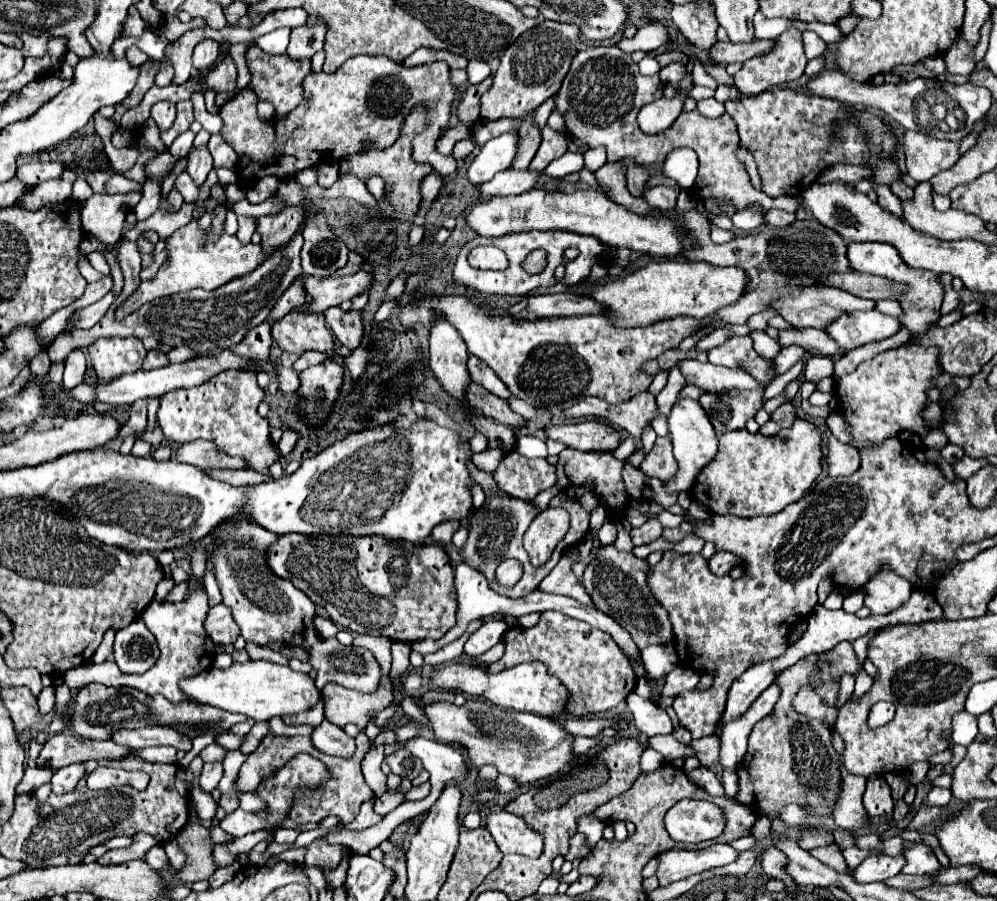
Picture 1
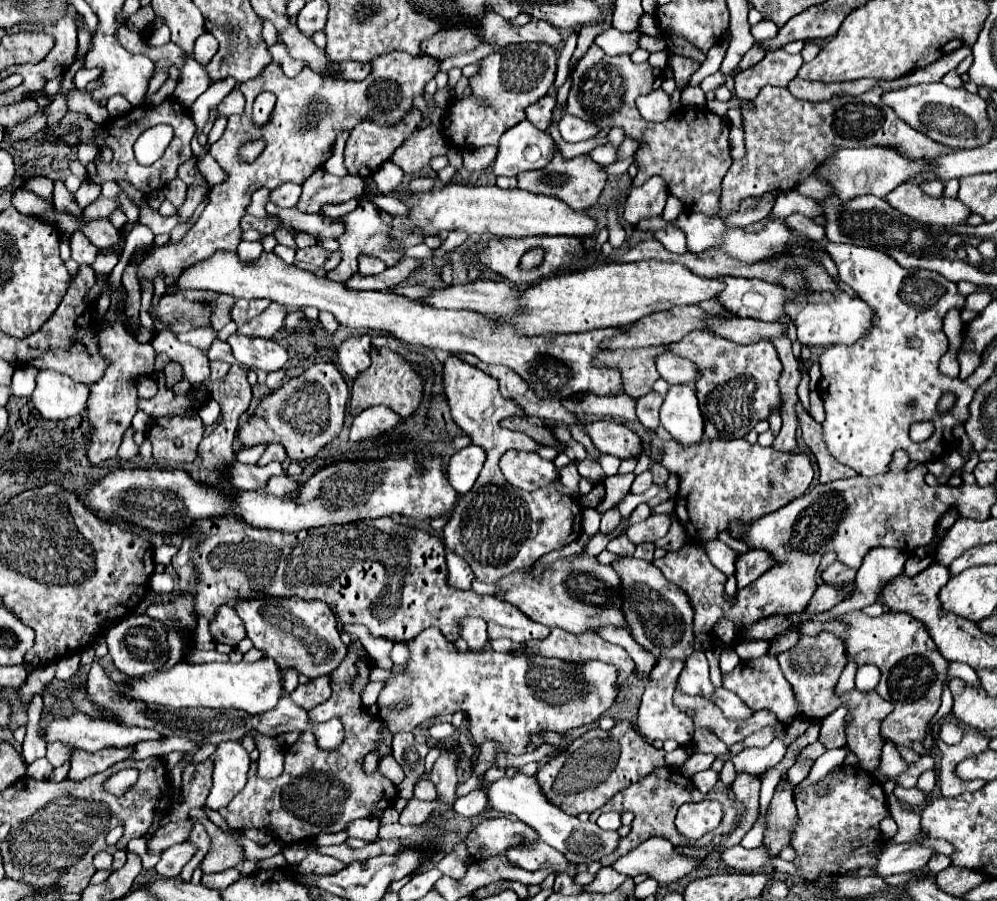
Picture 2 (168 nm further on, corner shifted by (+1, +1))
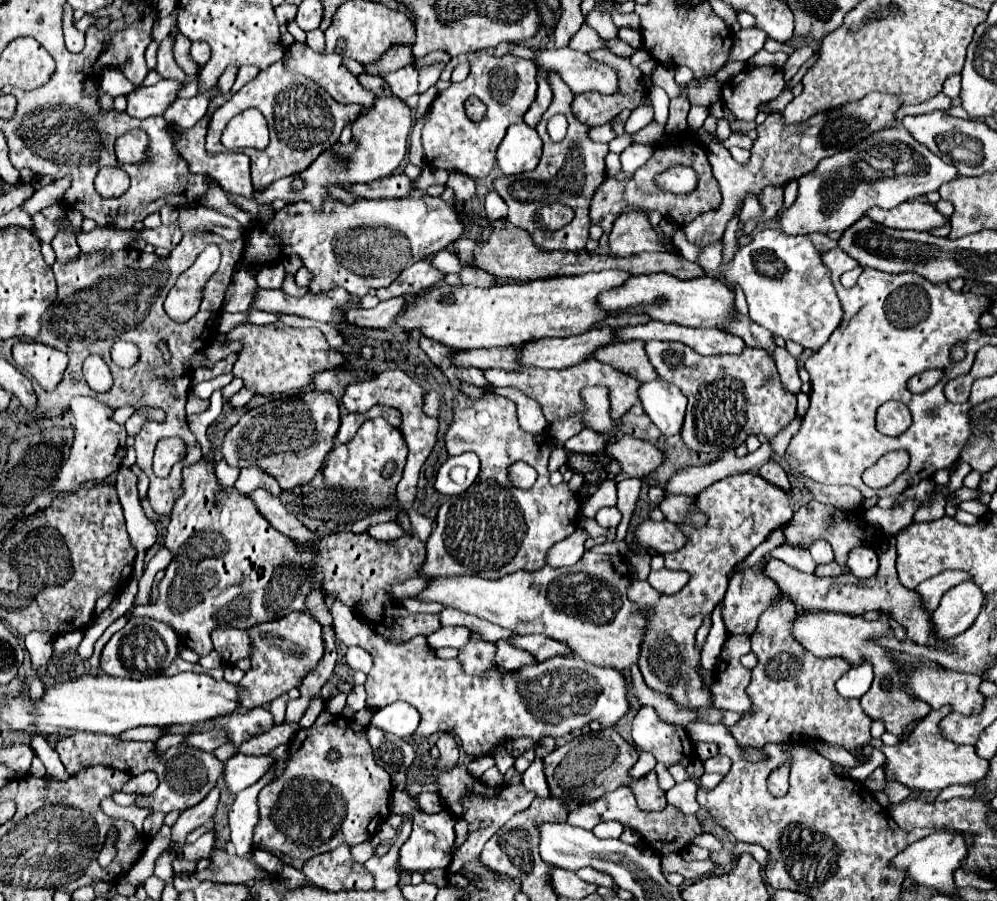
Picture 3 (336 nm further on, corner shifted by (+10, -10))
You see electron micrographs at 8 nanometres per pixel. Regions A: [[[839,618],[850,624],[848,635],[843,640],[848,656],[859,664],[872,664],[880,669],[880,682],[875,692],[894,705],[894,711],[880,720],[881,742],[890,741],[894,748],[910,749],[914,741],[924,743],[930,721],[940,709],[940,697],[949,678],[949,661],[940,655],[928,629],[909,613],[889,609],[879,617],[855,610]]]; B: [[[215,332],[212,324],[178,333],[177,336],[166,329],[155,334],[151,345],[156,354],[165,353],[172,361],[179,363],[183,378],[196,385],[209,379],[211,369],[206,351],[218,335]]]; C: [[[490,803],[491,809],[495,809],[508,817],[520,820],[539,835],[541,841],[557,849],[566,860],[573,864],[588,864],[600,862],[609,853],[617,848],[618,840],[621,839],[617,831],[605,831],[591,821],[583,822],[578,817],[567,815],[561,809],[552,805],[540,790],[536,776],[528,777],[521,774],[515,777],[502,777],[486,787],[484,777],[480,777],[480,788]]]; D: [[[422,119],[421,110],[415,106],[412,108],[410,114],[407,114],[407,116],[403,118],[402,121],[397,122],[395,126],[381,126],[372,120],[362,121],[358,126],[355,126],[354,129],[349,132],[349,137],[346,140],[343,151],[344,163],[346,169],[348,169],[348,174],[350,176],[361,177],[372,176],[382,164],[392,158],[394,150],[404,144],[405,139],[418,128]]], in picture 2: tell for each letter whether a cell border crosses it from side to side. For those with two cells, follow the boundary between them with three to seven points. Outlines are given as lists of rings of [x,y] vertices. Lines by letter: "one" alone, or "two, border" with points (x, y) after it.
A: one
B: two, border (176, 336), (181, 342), (186, 341), (205, 352)
C: one
D: one

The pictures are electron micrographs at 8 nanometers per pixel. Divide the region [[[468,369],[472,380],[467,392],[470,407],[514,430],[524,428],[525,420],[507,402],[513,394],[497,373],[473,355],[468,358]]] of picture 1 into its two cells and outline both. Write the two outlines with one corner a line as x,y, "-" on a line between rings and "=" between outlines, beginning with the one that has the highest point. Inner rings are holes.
470,355
468,358
468,369
472,383
483,385
487,391
502,400
507,401
513,398
513,394
503,380
497,376
497,373
476,356
=
470,384
467,392
468,404
473,409
477,409
485,416
489,416
510,428
522,429
525,427
525,420
515,413
507,401
502,400
487,391
483,385

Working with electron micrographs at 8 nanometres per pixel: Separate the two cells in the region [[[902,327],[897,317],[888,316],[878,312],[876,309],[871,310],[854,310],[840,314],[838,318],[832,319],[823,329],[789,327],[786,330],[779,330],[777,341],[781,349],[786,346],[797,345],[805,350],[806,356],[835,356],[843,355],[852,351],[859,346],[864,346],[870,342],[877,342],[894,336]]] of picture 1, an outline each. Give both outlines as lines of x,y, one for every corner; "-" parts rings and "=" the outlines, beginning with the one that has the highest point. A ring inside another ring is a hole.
871,310
840,314
823,328
828,338
847,353
859,346
894,336
902,327
897,317
=
789,327
786,330
779,330
777,341
781,349
786,346
797,345
805,350
806,356
835,356
843,355
846,351
841,350
836,342
828,338
823,329

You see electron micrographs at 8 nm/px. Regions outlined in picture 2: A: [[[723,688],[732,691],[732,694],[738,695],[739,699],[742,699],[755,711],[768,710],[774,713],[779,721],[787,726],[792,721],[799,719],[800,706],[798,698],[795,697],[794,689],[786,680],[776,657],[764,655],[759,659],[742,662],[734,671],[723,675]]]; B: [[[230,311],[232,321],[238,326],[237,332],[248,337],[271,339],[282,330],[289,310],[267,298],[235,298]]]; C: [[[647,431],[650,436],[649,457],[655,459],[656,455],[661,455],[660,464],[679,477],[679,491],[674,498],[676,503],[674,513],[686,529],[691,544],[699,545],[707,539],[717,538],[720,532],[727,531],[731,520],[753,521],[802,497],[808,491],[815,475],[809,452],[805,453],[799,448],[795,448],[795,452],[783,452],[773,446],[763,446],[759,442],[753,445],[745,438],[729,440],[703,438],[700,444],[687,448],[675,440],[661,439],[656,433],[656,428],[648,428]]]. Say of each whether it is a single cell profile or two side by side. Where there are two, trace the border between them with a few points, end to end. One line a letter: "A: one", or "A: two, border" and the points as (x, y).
A: one
B: two, border (272, 301), (263, 311), (238, 328)
C: one

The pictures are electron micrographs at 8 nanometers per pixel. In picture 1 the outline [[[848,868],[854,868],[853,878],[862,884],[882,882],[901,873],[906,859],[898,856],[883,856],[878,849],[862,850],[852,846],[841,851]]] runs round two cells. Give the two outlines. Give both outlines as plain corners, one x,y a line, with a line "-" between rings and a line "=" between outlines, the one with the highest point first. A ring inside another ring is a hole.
857,846
846,848
841,851
841,853
843,854
843,858
845,858
845,862
847,862
848,868
850,867
851,869
856,869
865,858
868,858
868,856
882,856
881,851
878,849
866,851
857,848
=
899,854
898,856
868,856
854,870
853,878
862,884
872,882
882,882
887,878
892,878
901,873
906,866
906,859

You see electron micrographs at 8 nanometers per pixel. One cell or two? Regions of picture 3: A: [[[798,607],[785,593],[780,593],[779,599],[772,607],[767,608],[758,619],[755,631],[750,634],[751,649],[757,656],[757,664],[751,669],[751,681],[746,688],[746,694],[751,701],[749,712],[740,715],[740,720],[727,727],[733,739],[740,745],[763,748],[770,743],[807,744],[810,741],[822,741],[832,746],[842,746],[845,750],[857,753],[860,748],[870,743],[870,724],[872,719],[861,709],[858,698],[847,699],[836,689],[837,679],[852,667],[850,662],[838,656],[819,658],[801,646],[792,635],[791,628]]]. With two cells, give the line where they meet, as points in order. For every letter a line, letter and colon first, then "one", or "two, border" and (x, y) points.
A: one

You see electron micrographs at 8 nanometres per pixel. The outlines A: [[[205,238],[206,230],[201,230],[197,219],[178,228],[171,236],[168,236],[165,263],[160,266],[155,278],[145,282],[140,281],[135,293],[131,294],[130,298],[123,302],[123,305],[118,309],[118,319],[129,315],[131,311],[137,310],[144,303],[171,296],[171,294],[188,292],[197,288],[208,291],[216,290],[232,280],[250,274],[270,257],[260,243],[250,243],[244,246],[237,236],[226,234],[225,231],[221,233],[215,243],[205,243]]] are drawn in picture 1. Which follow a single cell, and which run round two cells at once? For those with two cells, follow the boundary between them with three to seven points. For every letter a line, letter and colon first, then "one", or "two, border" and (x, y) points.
A: one

